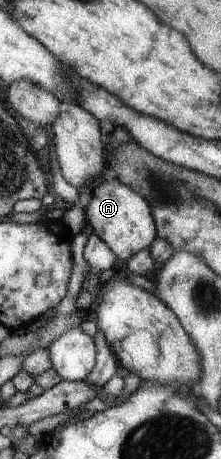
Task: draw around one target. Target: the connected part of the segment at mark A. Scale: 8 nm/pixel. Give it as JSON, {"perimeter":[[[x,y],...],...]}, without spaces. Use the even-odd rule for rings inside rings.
{"perimeter":[[[107,177],[106,180],[84,200],[85,218],[98,235],[120,260],[128,260],[135,252],[150,248],[156,236],[155,220],[151,204],[137,190]]]}

